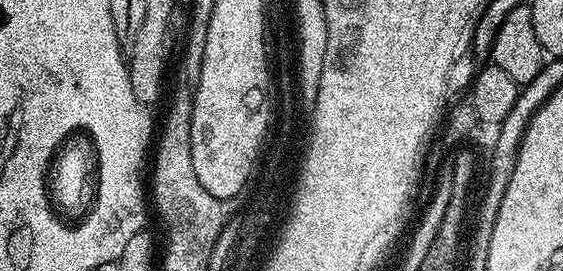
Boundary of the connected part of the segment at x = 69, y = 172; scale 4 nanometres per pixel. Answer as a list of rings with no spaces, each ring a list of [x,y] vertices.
[[[73,125],[67,127],[57,145],[53,145],[49,158],[43,160],[39,174],[42,179],[39,189],[44,192],[45,207],[49,208],[52,220],[66,230],[84,228],[93,213],[95,193],[104,180],[104,160],[100,156],[100,140],[90,130]]]

